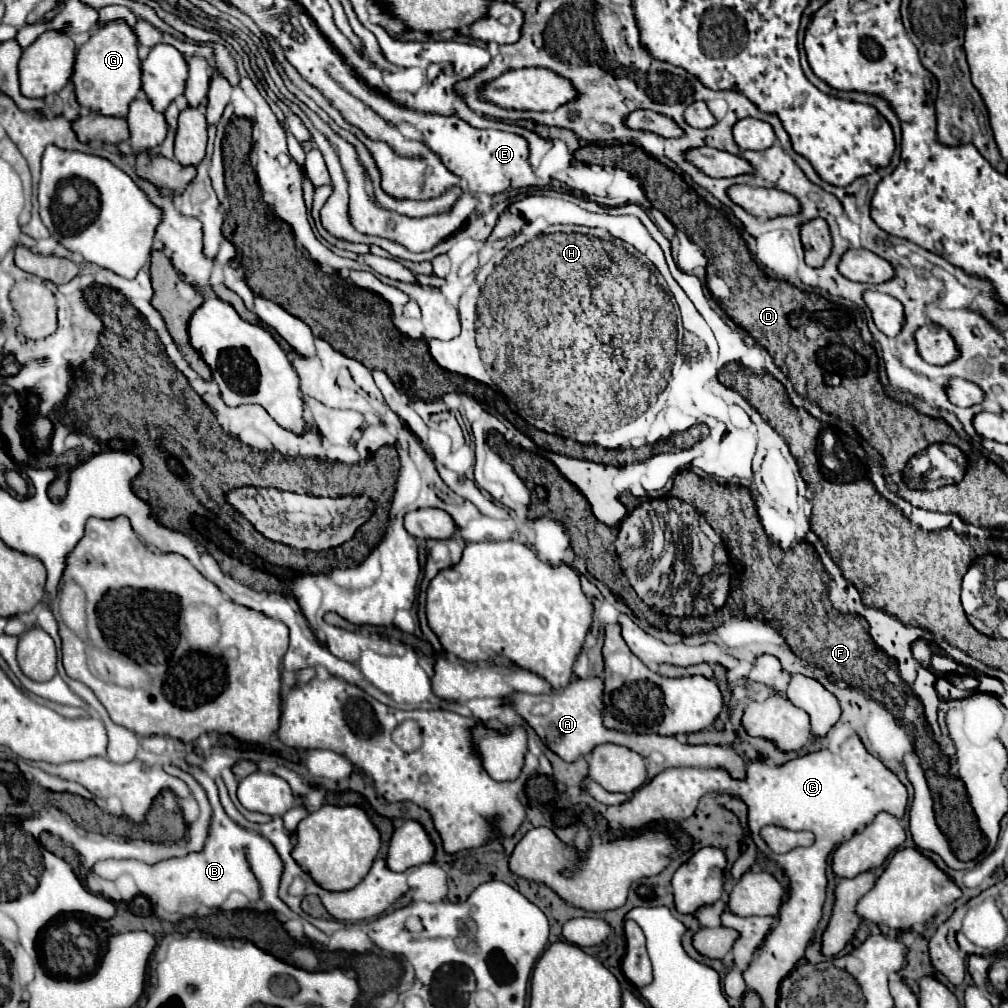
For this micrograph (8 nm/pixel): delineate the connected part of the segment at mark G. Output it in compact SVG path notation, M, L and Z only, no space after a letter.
M124 20L100 26L76 54L72 84L80 106L104 116L126 116L130 102L142 88L142 64L138 58L138 36Z

